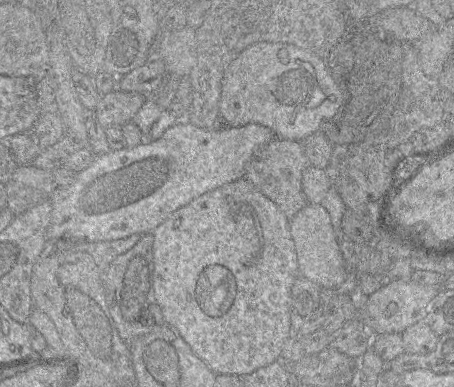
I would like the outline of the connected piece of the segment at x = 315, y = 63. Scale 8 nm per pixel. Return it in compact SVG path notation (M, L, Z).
M257 42L245 48L225 70L219 103L220 114L230 127L256 123L271 129L275 138L302 141L319 131L342 103L342 92L322 57L287 43Z

